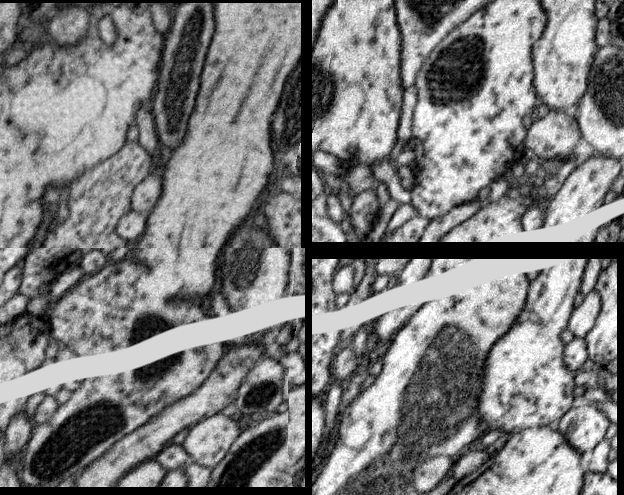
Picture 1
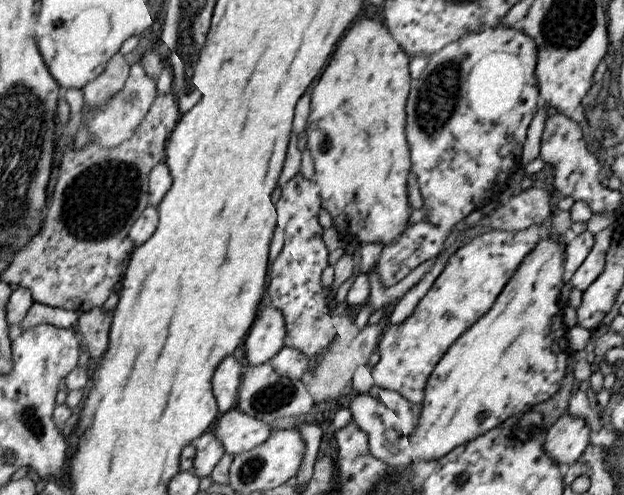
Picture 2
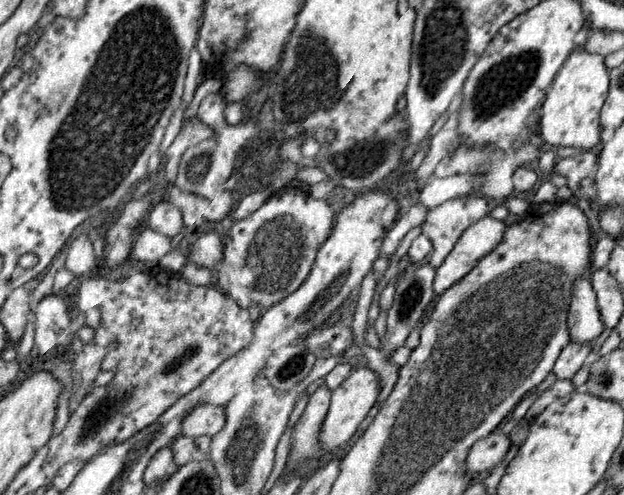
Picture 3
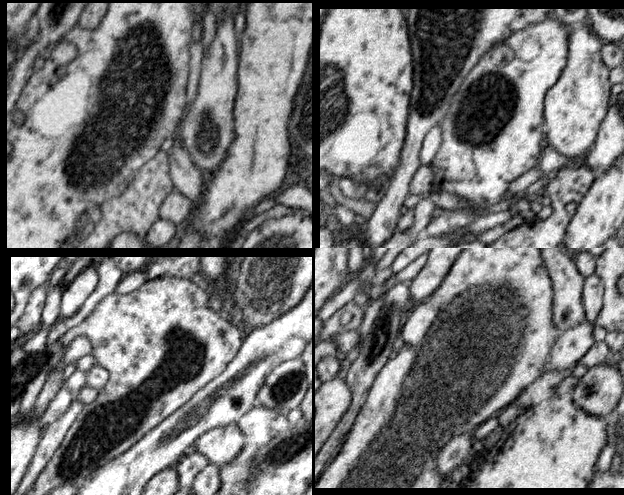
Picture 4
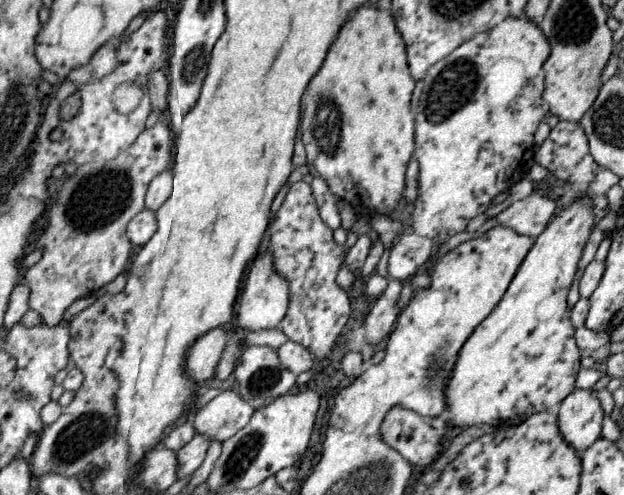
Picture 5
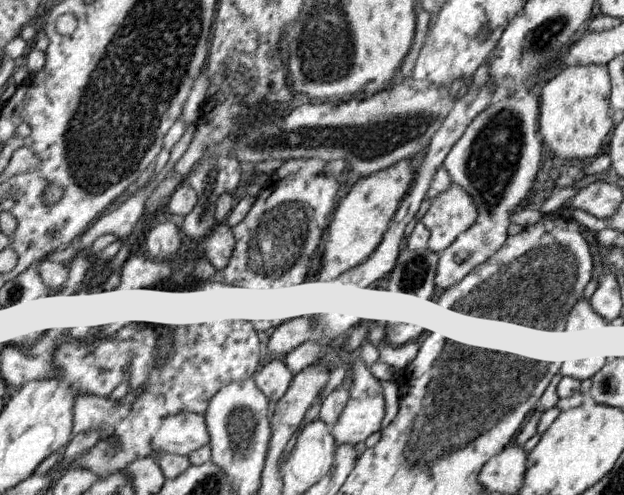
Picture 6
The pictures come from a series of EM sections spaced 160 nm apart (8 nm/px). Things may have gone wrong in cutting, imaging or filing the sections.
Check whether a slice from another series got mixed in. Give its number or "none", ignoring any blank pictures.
none

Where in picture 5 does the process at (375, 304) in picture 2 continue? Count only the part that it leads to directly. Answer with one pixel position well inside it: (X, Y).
(528, 217)

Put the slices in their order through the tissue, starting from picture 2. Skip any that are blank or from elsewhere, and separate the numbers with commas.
2, 5, 1, 4, 3, 6

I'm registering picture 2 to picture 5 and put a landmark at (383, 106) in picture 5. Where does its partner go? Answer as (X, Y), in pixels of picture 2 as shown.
(378, 105)

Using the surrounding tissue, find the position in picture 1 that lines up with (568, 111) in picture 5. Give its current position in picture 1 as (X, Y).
(563, 91)

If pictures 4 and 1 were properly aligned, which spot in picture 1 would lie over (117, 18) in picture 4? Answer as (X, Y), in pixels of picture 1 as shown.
(93, 10)

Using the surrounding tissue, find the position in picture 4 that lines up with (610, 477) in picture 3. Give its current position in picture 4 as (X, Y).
(607, 476)

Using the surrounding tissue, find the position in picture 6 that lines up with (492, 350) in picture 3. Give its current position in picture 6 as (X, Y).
(486, 369)

